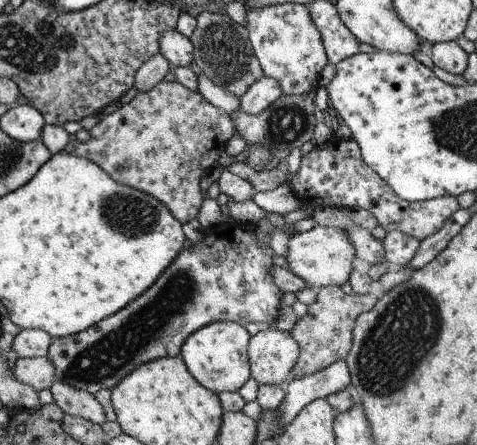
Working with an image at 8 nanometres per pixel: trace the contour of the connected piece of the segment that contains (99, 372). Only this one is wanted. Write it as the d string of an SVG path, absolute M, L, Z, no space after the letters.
M270 213L259 224L243 224L230 220L204 228L203 240L189 248L182 248L177 258L161 272L159 278L122 310L78 334L52 340L47 358L53 364L55 380L93 396L100 389L113 389L137 366L149 360L178 356L185 338L201 326L207 326L209 322L231 321L241 326L245 326L247 322L257 322L264 328L273 327L281 296L285 292L281 292L273 284L269 274L271 266L275 266L271 261L275 254L273 249L269 248L269 236L277 228L288 236L296 232L293 231L292 224L283 222L283 218L285 215Z

